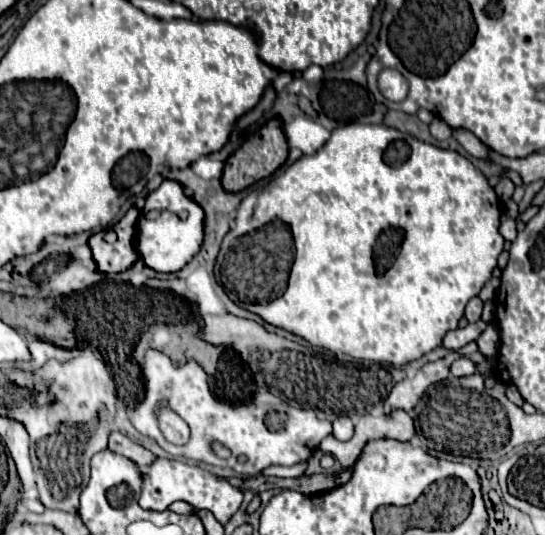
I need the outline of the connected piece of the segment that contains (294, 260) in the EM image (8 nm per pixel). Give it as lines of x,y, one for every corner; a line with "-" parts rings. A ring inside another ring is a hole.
349,123
349,127
333,129
329,141
317,153
303,155
293,165
285,168
280,175
273,177
265,187
257,188
242,200
237,209
238,213
236,215
238,216
236,216
235,225
225,235
223,245
220,246
214,273
217,280
220,279
219,273
223,273
223,281
221,283
223,283
223,287
227,291
237,291
235,301
243,301
245,293
247,293
247,301
249,299
251,301
257,299
257,303
247,302
243,304
248,311
261,315
271,325
283,327
285,331
291,331
291,333
303,337
313,347
323,347
323,349
329,349
333,353
347,353
347,355
351,355
355,359
367,359
367,361
375,361
375,363
391,363
395,367
403,367
405,363
409,363
413,359
419,359
421,355
425,355
425,353
433,351
435,347
439,347
441,341
443,341
443,335
449,329
457,329
457,323
463,317
467,301
471,297
479,295
481,287
491,279
491,273
493,273
493,269
497,265
497,257
499,257
499,253
503,251
503,245
505,245
505,239
499,233
499,225
501,225
499,197
497,197
497,205
495,205
495,197
497,197
495,189
489,185
487,177
469,159
465,159
457,151
439,149
439,147
435,147
431,143
419,141
413,135
401,133
401,131
397,131
393,127
387,127
387,125
-
265,223
267,225
277,225
277,229
273,229
273,235
267,233
269,227
-
259,227
261,227
261,231
251,235
251,243
245,247
245,251
229,253
231,257
225,259
226,254
240,237
249,234
251,231
258,230
-
387,229
403,229
403,241
399,245
399,251
395,255
393,265
383,275
377,275
375,273
375,261
373,261
373,245
379,239
379,235
383,235
383,231
387,231
-
224,260
229,265
225,269
221,269
220,266
223,266

